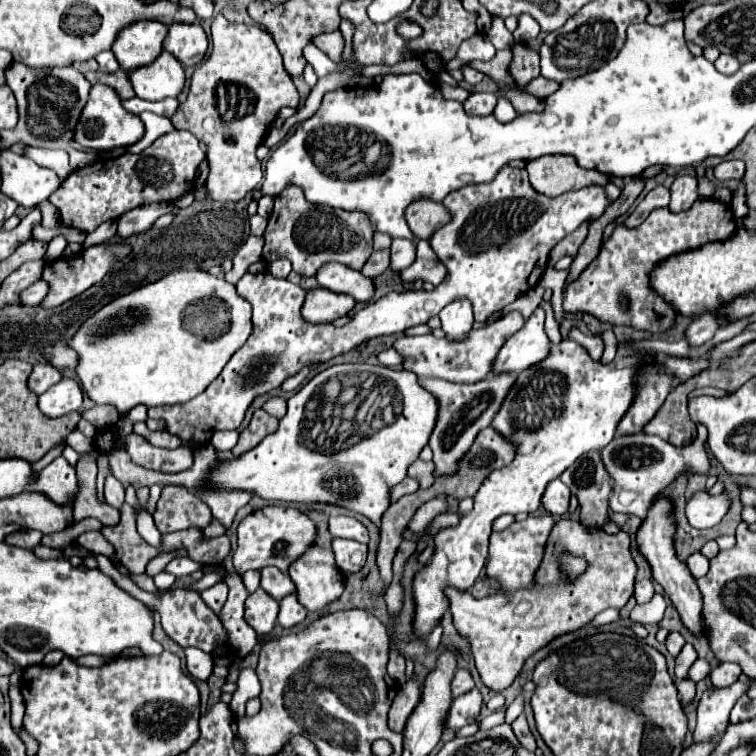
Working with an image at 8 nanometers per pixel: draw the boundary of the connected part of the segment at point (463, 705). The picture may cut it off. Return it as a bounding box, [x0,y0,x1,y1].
[445,689,481,731]

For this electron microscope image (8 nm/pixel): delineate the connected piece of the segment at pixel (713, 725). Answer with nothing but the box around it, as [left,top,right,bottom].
[693,683,751,741]

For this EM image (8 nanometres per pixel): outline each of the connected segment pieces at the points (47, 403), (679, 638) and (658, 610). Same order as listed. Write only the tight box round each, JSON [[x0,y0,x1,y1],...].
[[39,379,83,417],[665,631,685,657],[631,593,667,625]]

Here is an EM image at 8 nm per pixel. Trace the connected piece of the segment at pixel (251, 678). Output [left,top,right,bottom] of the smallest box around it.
[229,667,259,717]

